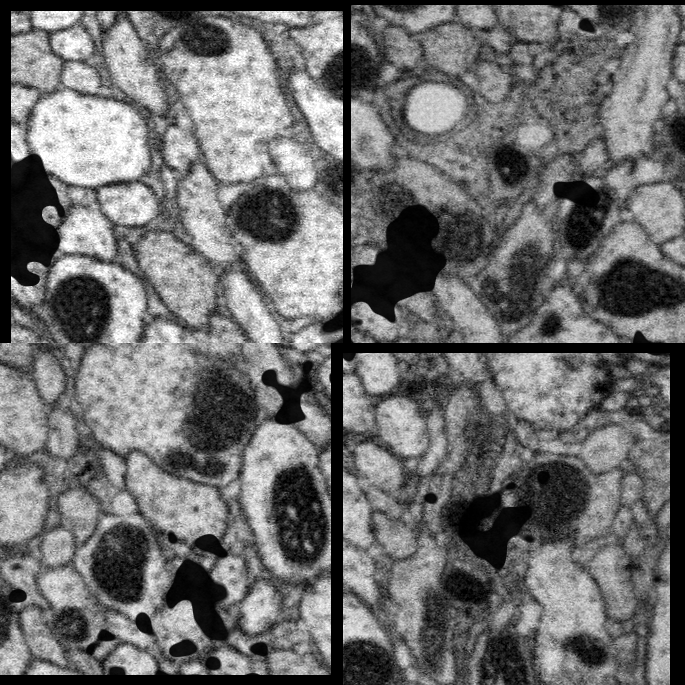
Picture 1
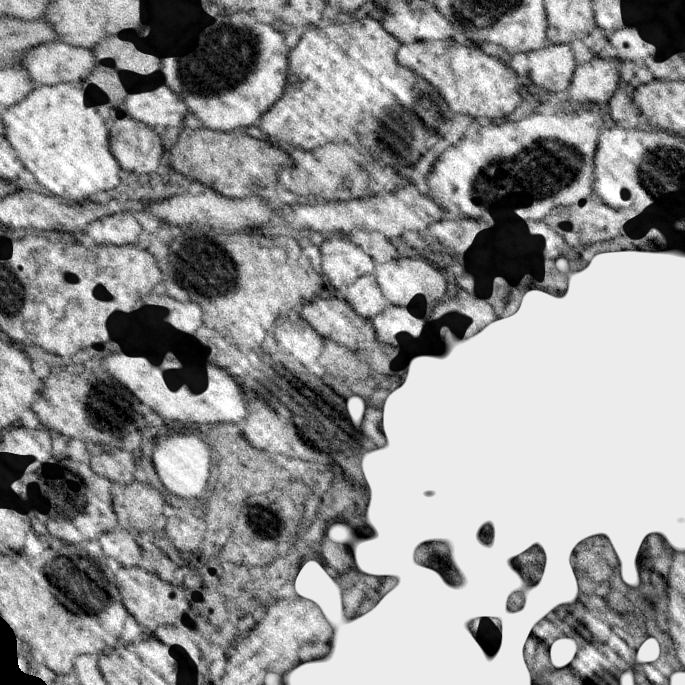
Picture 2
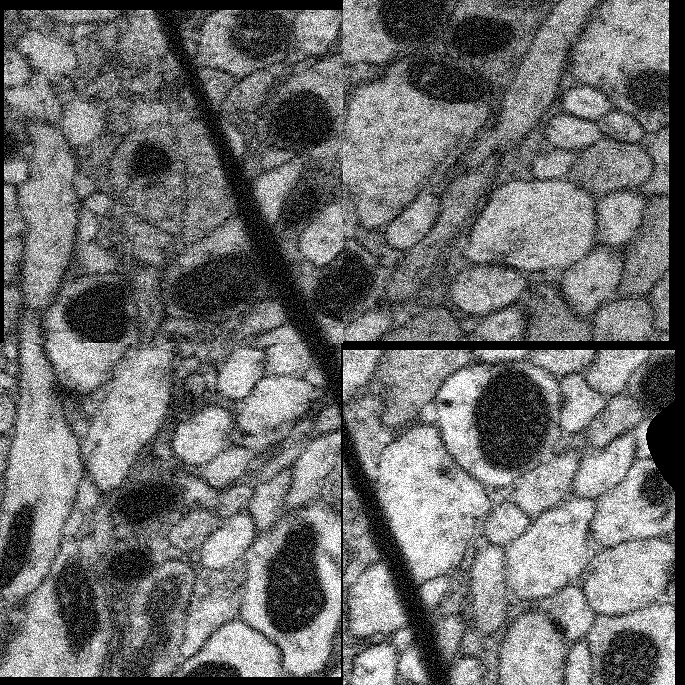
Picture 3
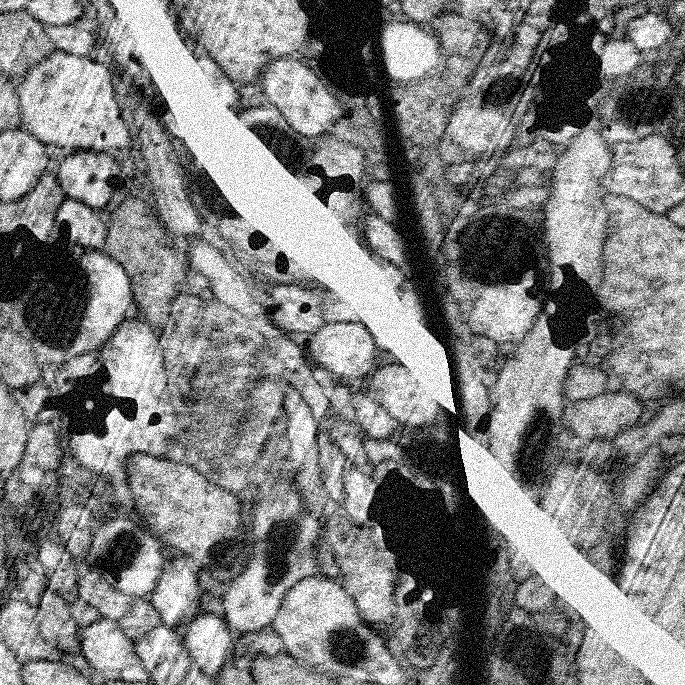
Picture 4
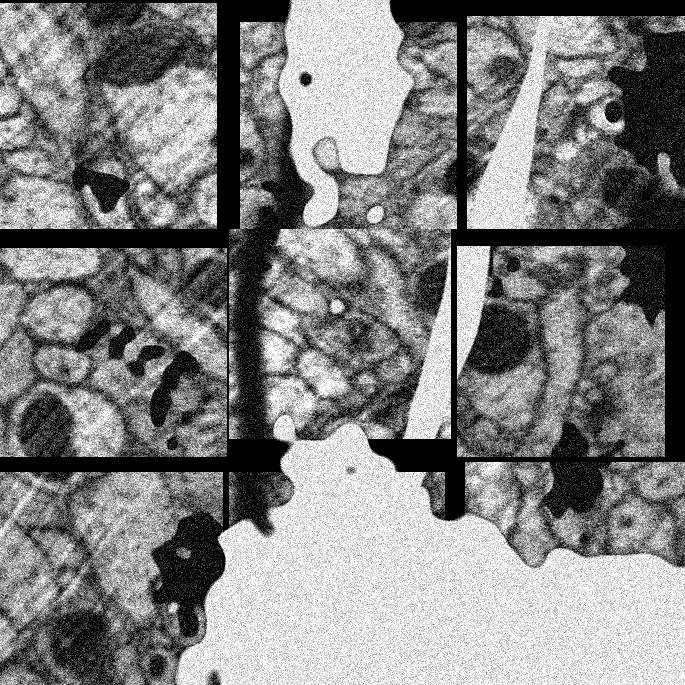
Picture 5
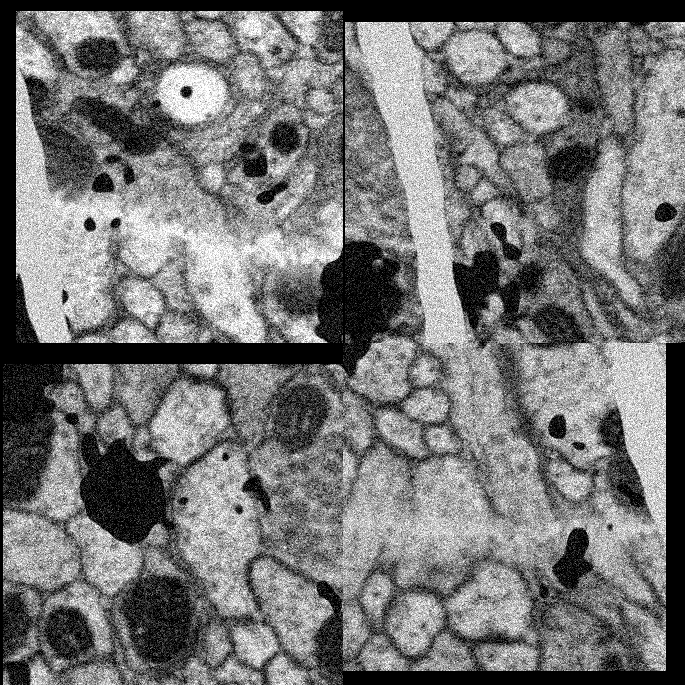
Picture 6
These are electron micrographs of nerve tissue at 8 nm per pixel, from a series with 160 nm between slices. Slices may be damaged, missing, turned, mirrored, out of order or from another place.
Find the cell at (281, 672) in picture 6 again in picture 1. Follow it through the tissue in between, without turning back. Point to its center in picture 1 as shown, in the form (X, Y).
(230, 579)

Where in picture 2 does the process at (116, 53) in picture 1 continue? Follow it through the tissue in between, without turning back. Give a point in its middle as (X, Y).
(20, 209)

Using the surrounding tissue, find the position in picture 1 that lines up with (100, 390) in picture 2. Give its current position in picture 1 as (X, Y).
(331, 72)

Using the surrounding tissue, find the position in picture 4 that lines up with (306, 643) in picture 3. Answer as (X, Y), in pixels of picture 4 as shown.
(257, 579)

